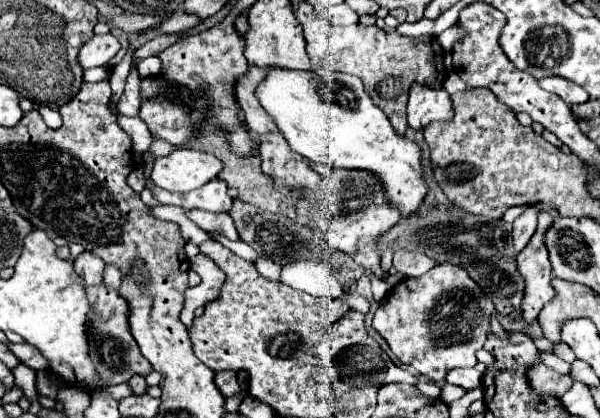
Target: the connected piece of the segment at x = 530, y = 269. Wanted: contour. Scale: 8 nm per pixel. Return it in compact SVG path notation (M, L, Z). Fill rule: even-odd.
M538 213L538 227L532 235L528 247L520 251L516 263L518 273L524 279L524 299L520 303L522 319L526 323L536 321L542 307L552 299L554 291L550 287L552 281L552 267L548 263L548 251L544 247L544 231L552 223L552 217L548 213Z

